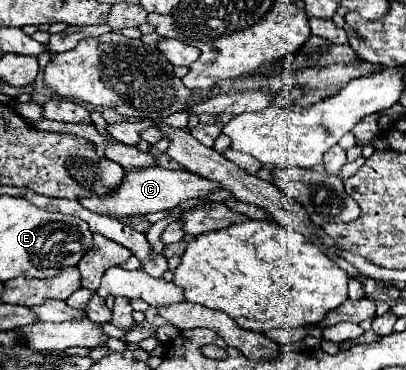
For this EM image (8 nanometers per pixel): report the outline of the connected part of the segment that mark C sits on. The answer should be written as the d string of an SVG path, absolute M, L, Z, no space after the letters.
M143 167L143 169L127 169L123 181L119 183L117 189L113 189L107 195L99 197L81 197L79 203L99 215L107 217L135 217L135 215L149 215L155 211L165 211L165 209L175 209L187 199L195 197L205 197L207 193L219 189L215 181L203 179L191 171L171 171L171 169L161 169L161 167Z

